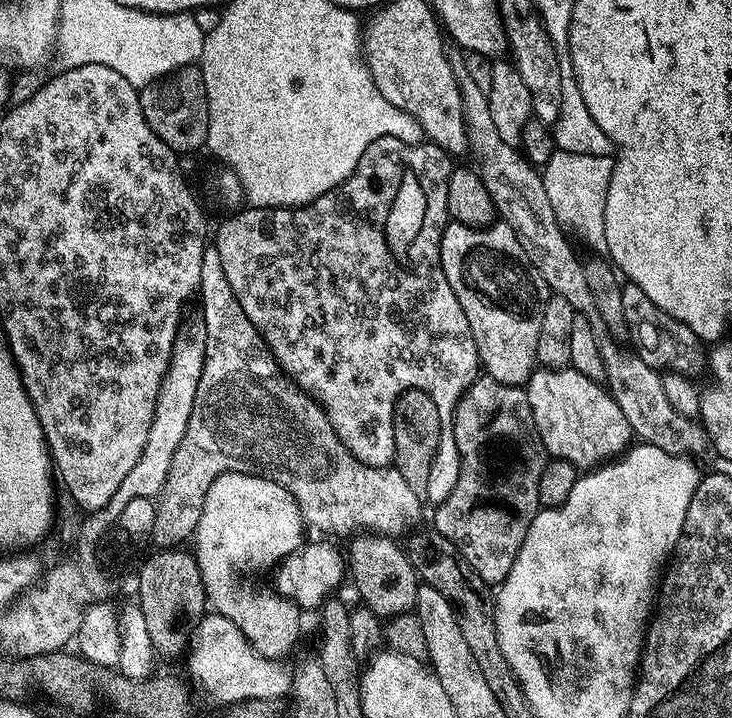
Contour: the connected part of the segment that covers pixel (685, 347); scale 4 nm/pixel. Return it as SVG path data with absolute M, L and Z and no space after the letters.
M631 282L625 283L622 287L622 306L634 351L642 358L642 362L646 362L646 366L657 370L680 372L693 378L699 377L700 371L705 371L706 348L696 337L694 330L690 330L690 326L678 322L678 318L666 314L666 310L662 310L654 301L646 298L642 286Z

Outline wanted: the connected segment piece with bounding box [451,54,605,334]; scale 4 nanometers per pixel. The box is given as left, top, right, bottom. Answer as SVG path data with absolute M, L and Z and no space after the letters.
M456 55L451 57L452 69L456 81L460 83L470 152L471 155L476 155L476 160L480 163L478 173L483 177L486 190L494 202L497 217L508 224L510 230L514 230L522 250L526 252L530 262L534 262L538 274L542 274L549 293L552 296L561 296L567 307L581 316L587 316L596 333L603 333L605 326L596 312L581 257L576 257L572 250L573 241L558 222L554 206L550 206L550 197L546 195L543 175L524 157L524 153L517 145L508 144L502 138L502 134L498 134L498 126L494 126L494 118L490 115L487 92L480 90L477 83L471 81L464 68L465 57Z

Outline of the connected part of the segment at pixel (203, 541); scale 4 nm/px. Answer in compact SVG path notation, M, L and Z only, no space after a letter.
M223 472L216 481L208 488L208 493L204 495L204 505L200 511L198 518L198 526L194 533L194 555L198 562L198 570L202 574L202 582L204 583L205 593L212 594L216 588L216 583L219 580L228 580L235 574L239 568L268 568L273 567L274 562L279 562L284 558L284 548L294 551L296 548L292 544L292 532L297 532L299 536L303 537L306 532L305 525L302 523L300 516L292 516L292 508L296 505L294 498L290 495L282 485L274 483L268 479L267 476L248 476L244 472Z

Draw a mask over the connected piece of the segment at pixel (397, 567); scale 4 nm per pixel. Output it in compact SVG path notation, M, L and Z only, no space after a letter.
M356 534L347 541L346 572L350 578L352 575L352 584L360 595L359 603L381 618L411 612L416 607L418 572L410 556L408 560L396 543L393 537L379 534Z

